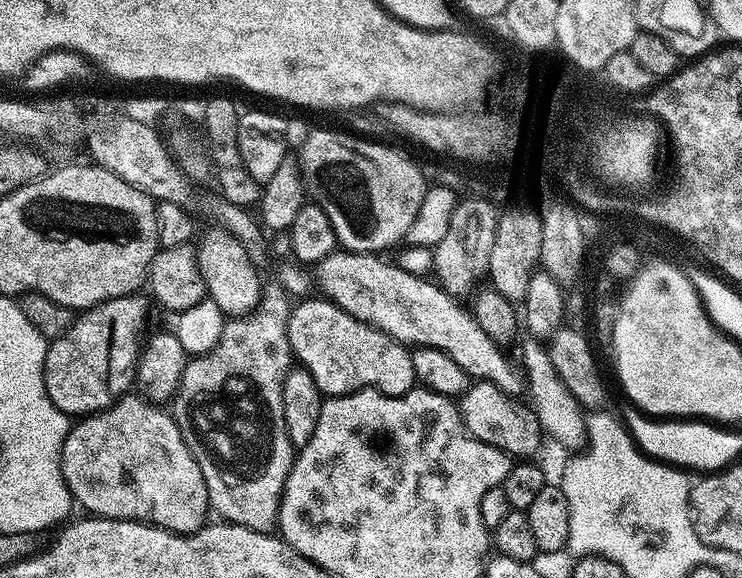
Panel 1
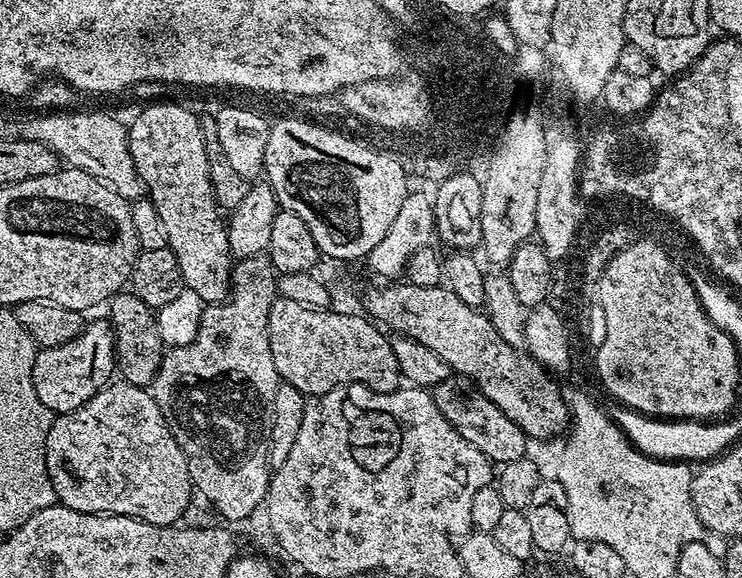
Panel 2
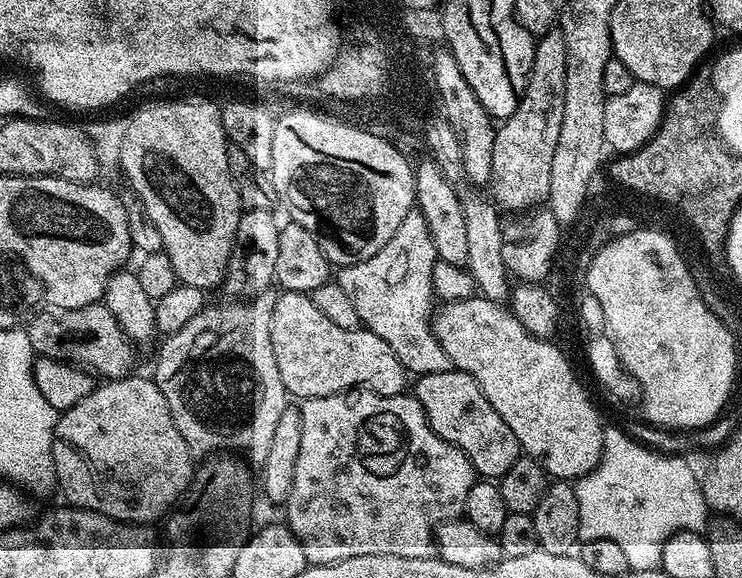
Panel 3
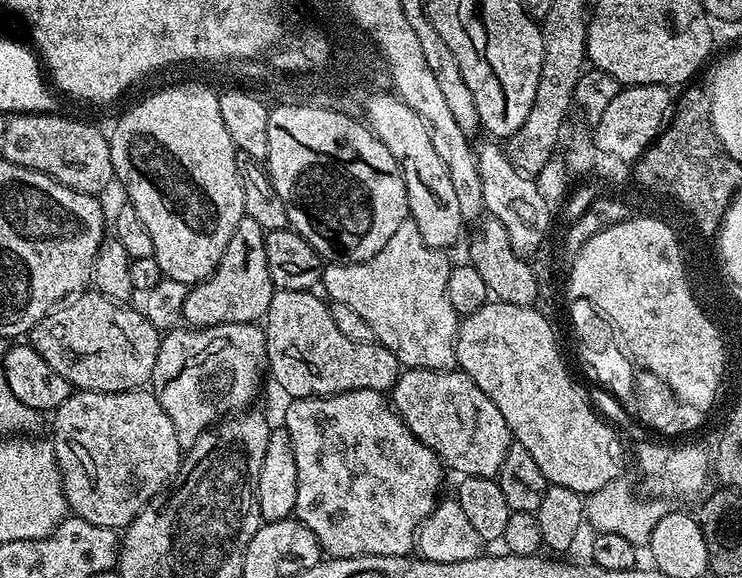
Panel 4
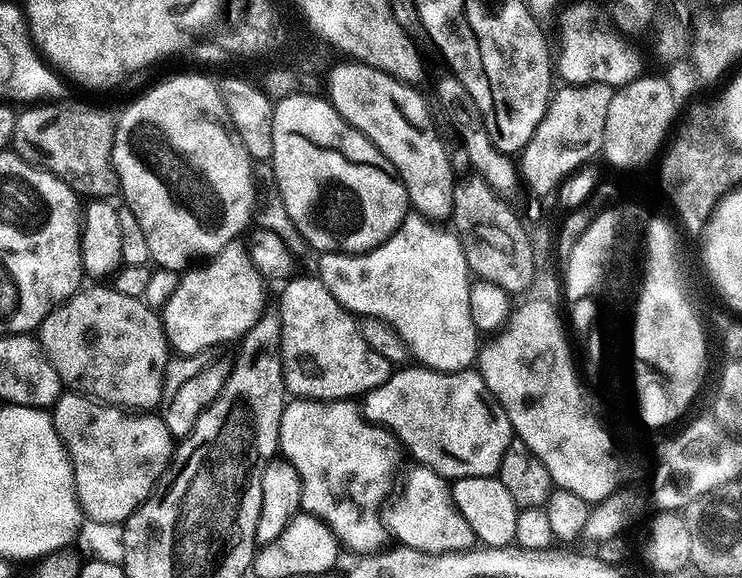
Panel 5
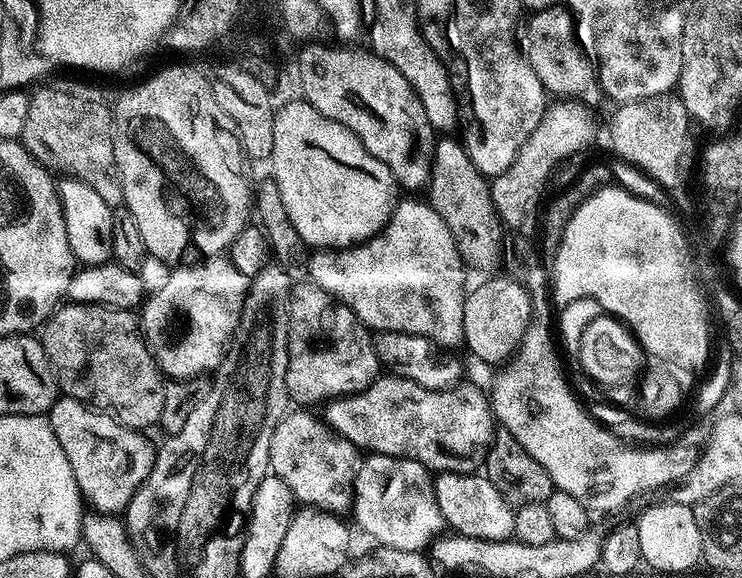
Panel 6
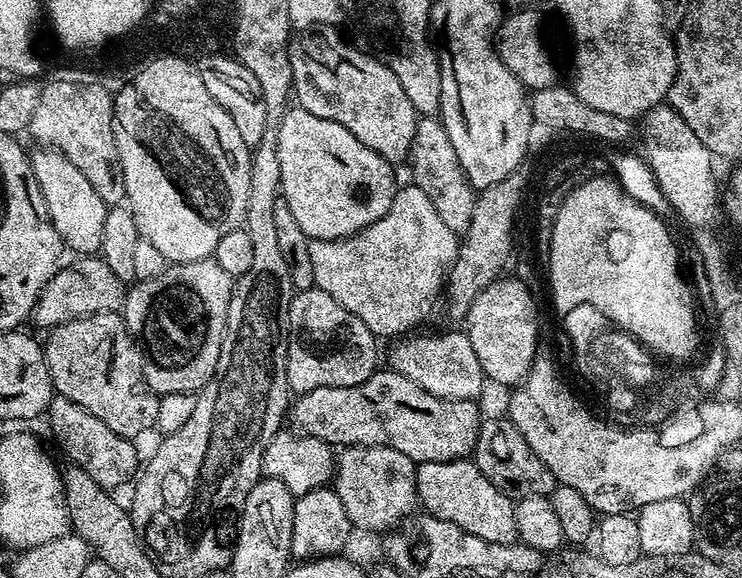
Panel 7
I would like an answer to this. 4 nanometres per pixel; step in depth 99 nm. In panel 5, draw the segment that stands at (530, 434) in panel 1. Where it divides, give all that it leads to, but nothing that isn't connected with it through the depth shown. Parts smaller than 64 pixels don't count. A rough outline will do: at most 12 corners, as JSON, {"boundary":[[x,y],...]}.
{"boundary":[[393,371],[364,419],[449,481],[514,442],[479,371]]}

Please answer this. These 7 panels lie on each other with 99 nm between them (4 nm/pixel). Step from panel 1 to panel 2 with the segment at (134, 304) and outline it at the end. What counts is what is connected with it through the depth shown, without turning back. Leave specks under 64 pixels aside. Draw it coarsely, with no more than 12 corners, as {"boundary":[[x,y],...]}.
{"boundary":[[92,321],[40,348],[34,390],[54,414],[73,412],[117,371],[111,323]]}

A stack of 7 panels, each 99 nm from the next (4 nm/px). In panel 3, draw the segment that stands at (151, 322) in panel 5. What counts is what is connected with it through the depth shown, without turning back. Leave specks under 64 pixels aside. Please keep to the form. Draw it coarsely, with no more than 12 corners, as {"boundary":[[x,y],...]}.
{"boundary":[[103,302],[43,307],[27,321],[37,357],[93,377],[133,371]]}

